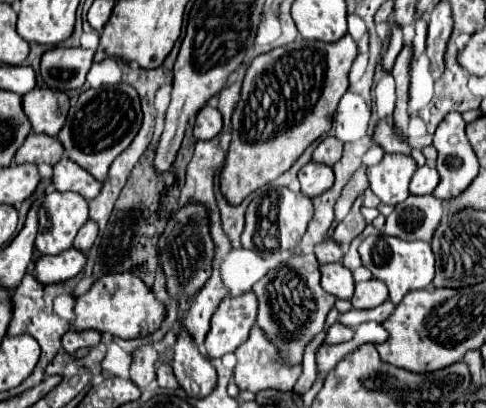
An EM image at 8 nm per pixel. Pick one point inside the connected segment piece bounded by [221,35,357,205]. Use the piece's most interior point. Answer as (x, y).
(289, 95)

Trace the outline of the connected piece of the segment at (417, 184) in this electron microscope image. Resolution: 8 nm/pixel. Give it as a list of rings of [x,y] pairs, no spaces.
[[[419,167],[411,179],[411,195],[429,195],[439,185],[439,173],[433,167]]]

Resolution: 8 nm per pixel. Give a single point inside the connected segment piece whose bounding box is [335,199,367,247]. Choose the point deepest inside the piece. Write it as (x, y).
(353, 224)

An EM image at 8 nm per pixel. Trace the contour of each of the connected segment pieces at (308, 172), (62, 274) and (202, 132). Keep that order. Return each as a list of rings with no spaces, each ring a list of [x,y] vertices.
[[[307,163],[299,171],[299,181],[301,181],[301,191],[313,199],[313,197],[329,191],[335,183],[335,177],[333,177],[331,167],[319,165],[319,163]]]
[[[73,247],[57,257],[41,257],[35,265],[37,265],[37,277],[41,277],[41,281],[45,283],[53,283],[53,281],[73,279],[77,273],[83,271],[85,263],[87,263],[87,253]]]
[[[205,105],[205,109],[197,113],[193,135],[195,139],[213,139],[221,131],[221,125],[223,125],[221,113],[215,107]]]

